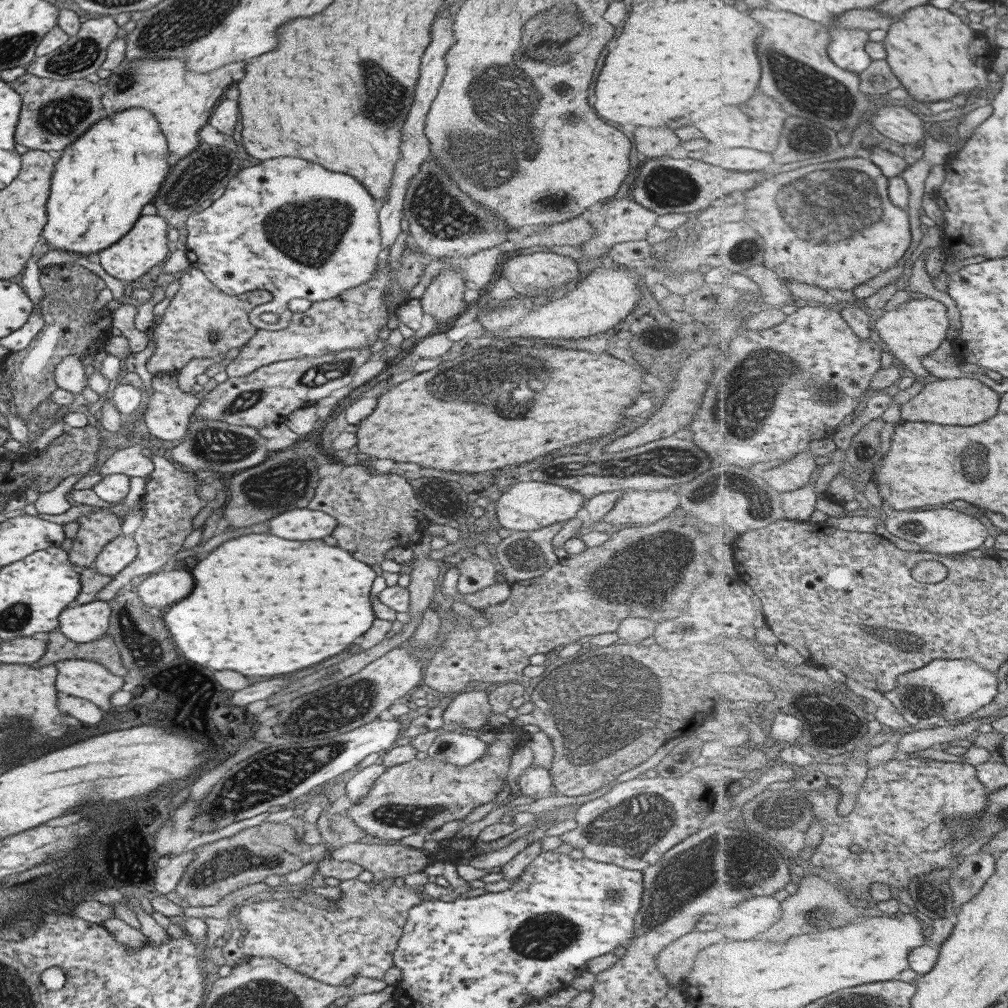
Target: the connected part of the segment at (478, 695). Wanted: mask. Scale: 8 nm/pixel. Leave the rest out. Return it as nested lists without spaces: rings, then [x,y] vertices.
[[[484,686],[480,691],[467,690],[447,701],[442,713],[443,725],[460,725],[467,729],[479,729],[487,725],[491,706]]]

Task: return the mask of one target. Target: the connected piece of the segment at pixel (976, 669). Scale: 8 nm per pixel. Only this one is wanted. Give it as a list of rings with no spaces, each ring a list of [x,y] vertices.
[[[936,659],[923,668],[901,674],[898,677],[897,688],[885,693],[884,696],[899,710],[899,713],[911,727],[918,724],[925,728],[931,728],[931,725],[943,726],[948,721],[963,719],[975,714],[977,710],[983,709],[984,706],[997,699],[997,694],[999,694],[999,678],[997,678],[996,673],[990,671],[987,667],[969,659]]]

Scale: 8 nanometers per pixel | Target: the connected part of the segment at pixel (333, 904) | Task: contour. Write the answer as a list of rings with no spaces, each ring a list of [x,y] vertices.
[[[357,879],[341,881],[338,886],[342,892],[339,899],[327,899],[328,906],[311,906],[300,898],[293,898],[289,907],[281,907],[279,901],[263,901],[261,904],[249,904],[237,910],[238,922],[244,926],[241,940],[242,953],[247,957],[276,958],[283,966],[312,978],[324,982],[329,986],[341,985],[345,978],[363,976],[381,979],[389,968],[393,967],[392,952],[402,933],[402,926],[407,918],[409,907],[415,906],[422,900],[411,886],[397,886],[393,884],[387,889],[379,882],[360,882]]]

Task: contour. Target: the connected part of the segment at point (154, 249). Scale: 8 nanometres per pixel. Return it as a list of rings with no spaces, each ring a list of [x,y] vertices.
[[[156,214],[153,216],[140,215],[127,234],[111,247],[98,252],[97,261],[100,268],[120,282],[137,282],[152,267],[162,265],[164,258],[167,258],[167,252],[169,252],[166,240],[167,230],[165,220]]]

